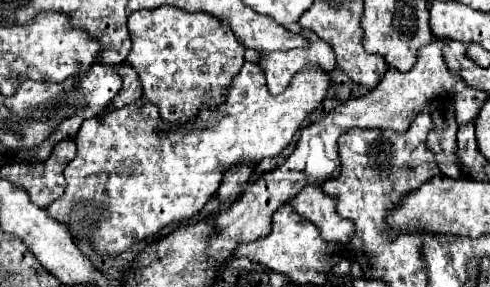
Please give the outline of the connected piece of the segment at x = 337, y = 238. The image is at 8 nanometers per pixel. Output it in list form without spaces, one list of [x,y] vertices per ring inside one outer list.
[[[307,184],[303,192],[299,192],[295,198],[289,200],[289,206],[297,214],[311,220],[319,228],[319,234],[323,240],[349,246],[355,224],[347,218],[341,218],[335,210],[335,204],[337,200],[333,196],[327,196],[321,190],[321,186],[315,186],[315,184]]]

